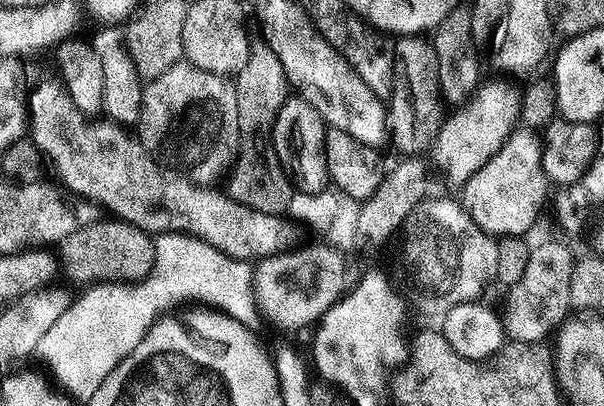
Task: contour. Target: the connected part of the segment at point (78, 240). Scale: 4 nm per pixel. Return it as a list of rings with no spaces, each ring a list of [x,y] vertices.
[[[115,217],[106,218],[83,223],[76,229],[76,233],[68,233],[68,237],[57,244],[62,271],[78,283],[136,283],[150,274],[154,264],[154,239],[136,225],[123,223]]]

